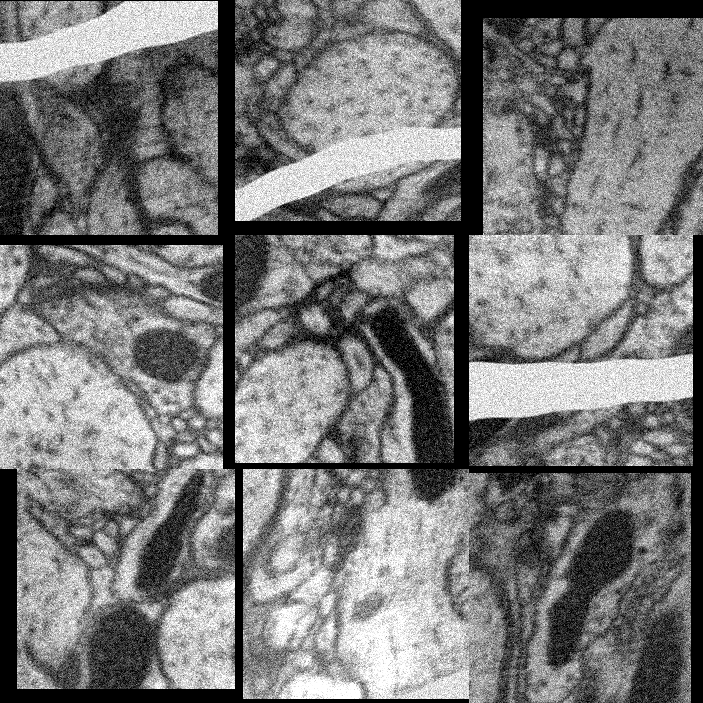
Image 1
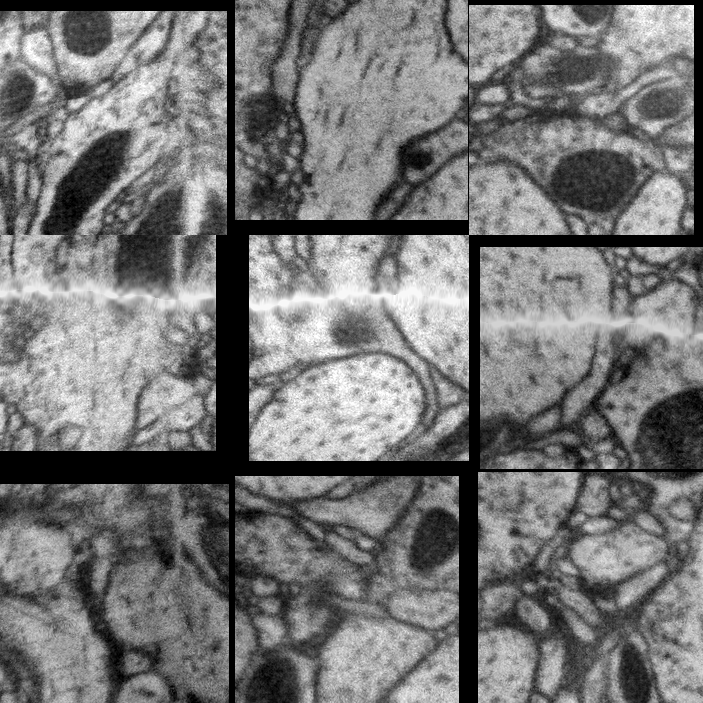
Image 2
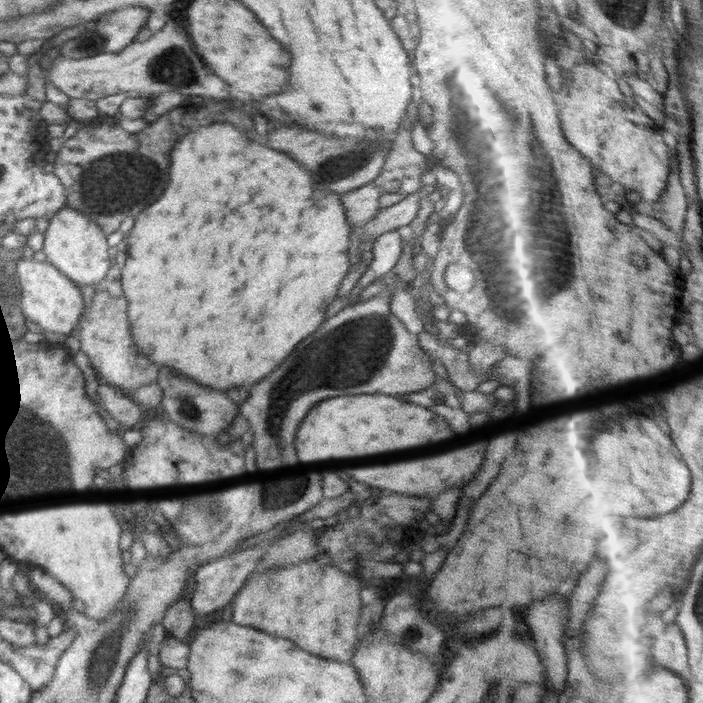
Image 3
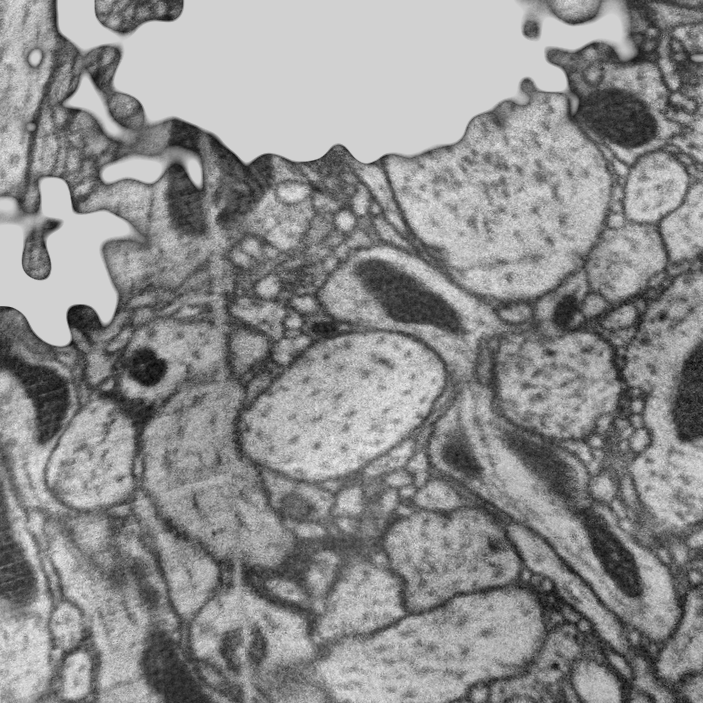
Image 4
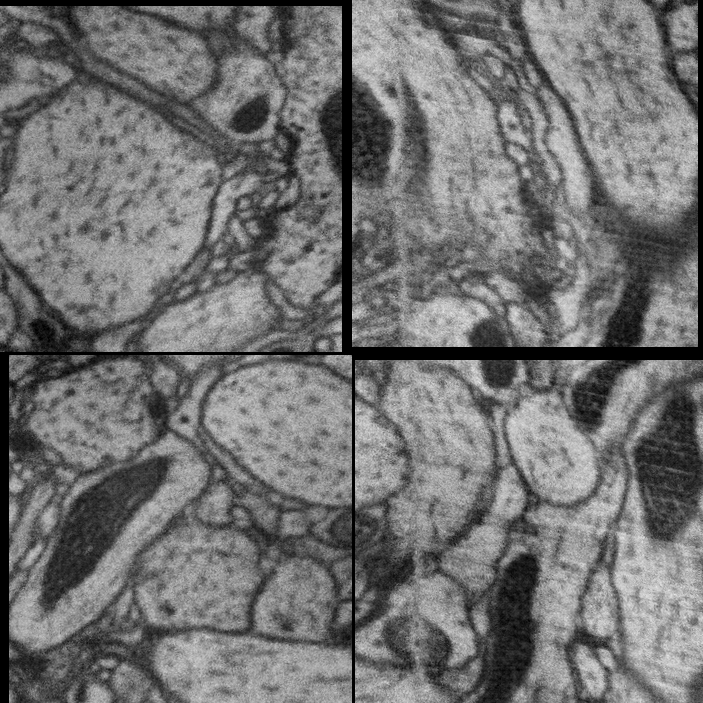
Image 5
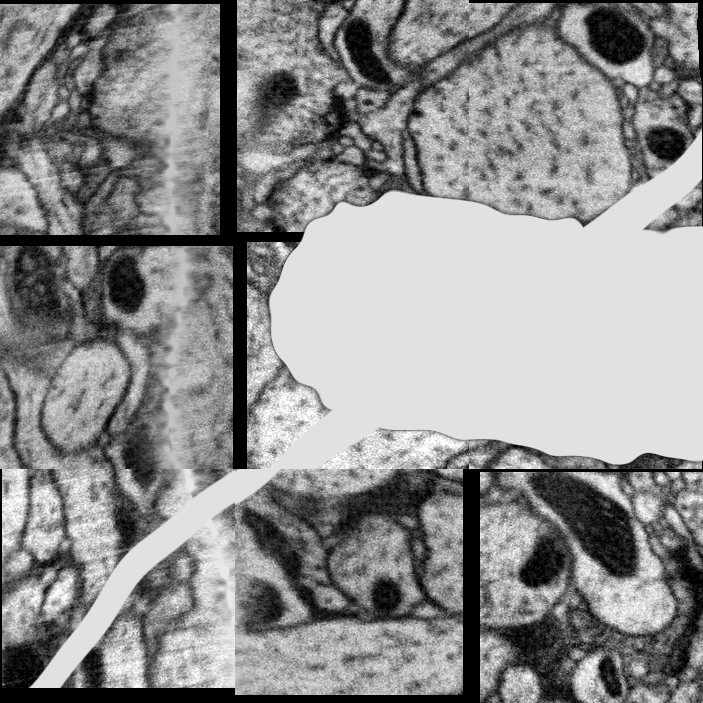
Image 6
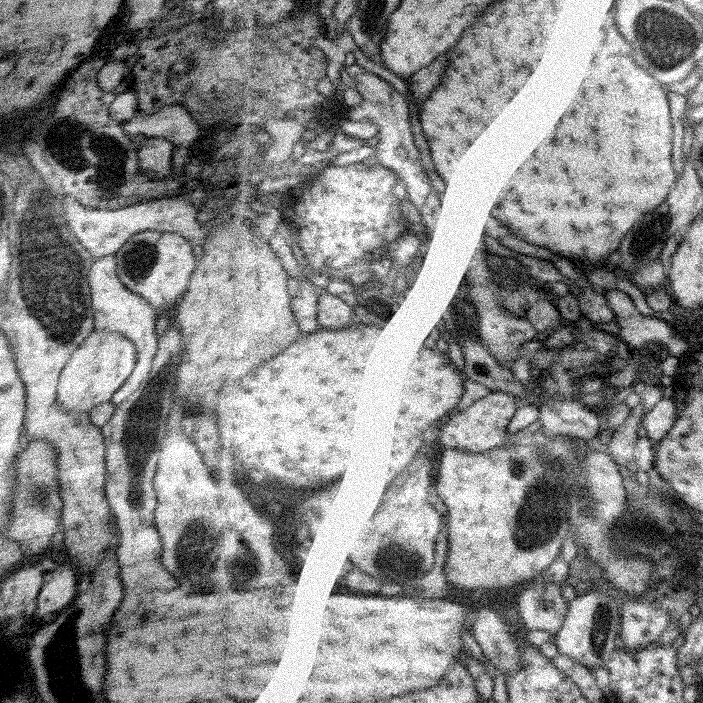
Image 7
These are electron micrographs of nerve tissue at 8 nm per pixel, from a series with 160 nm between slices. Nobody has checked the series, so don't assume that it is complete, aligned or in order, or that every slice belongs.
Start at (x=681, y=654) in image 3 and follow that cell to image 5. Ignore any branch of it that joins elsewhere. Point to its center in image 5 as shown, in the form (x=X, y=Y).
(x=603, y=612)

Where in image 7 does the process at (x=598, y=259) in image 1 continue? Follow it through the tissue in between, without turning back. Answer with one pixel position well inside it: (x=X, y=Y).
(x=575, y=141)

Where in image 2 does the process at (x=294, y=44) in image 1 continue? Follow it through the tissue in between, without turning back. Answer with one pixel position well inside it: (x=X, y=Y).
(x=331, y=330)

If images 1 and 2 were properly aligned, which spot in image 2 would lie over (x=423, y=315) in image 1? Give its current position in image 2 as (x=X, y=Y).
(x=629, y=588)

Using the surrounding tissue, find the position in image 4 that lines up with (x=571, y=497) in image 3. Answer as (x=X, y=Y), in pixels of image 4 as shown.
(x=169, y=476)

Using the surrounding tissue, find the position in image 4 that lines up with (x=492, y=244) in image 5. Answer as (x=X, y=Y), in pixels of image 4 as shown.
(x=124, y=249)

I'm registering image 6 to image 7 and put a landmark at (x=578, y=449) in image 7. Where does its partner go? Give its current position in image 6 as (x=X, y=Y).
(x=599, y=489)

